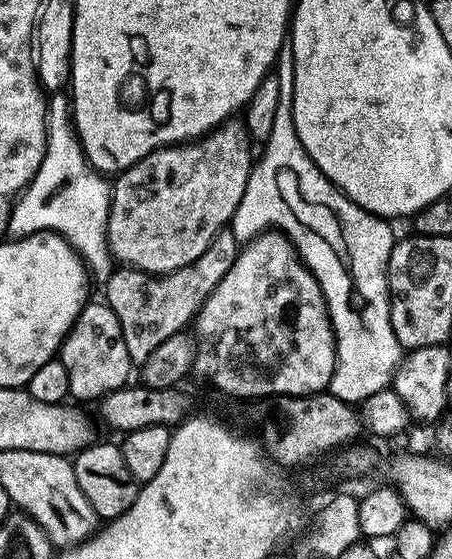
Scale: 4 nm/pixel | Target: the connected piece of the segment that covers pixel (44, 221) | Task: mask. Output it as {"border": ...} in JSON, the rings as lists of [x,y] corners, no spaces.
{"border":[[[56,94],[47,101],[48,141],[42,164],[27,188],[17,195],[8,215],[7,235],[12,238],[35,232],[56,232],[87,258],[105,243],[108,235],[108,208],[112,205],[110,184],[101,173],[90,170],[70,121],[70,100]]]}

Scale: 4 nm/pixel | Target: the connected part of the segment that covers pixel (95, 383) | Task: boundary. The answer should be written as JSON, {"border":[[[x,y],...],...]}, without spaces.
{"border":[[[106,302],[92,303],[85,303],[72,329],[61,342],[58,353],[62,366],[66,368],[66,378],[70,378],[70,396],[73,401],[99,401],[125,387],[129,383],[128,375],[134,371],[126,342],[122,338],[122,328],[118,326],[118,318],[114,318],[114,310],[110,310]]]}

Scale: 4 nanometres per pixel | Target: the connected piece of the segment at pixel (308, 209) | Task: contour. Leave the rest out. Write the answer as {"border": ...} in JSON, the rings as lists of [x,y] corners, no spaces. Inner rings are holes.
{"border":[[[285,42],[280,47],[280,53],[274,65],[274,75],[278,78],[278,86],[280,87],[280,97],[278,98],[278,114],[274,114],[274,126],[270,130],[267,140],[263,141],[262,148],[264,153],[259,153],[258,159],[255,161],[252,173],[248,179],[246,190],[242,194],[242,202],[238,202],[238,210],[232,215],[231,230],[237,242],[249,242],[269,230],[275,230],[288,237],[288,241],[296,249],[296,253],[300,260],[303,261],[305,268],[311,272],[312,277],[316,279],[320,287],[320,293],[324,295],[324,305],[328,308],[328,318],[332,323],[332,334],[336,339],[336,373],[330,378],[327,391],[338,399],[343,400],[346,404],[353,406],[359,405],[361,402],[370,399],[374,394],[385,391],[393,383],[394,373],[402,363],[402,349],[398,338],[392,329],[390,322],[390,297],[388,294],[388,263],[390,262],[390,254],[392,253],[392,245],[394,243],[394,235],[392,236],[392,228],[387,219],[383,216],[376,216],[372,212],[367,212],[364,208],[359,208],[351,198],[345,196],[339,188],[335,188],[318,170],[318,166],[308,157],[306,150],[302,146],[302,142],[298,138],[298,130],[294,130],[294,118],[292,117],[292,91],[294,90],[294,54],[292,53],[291,43]]]}

